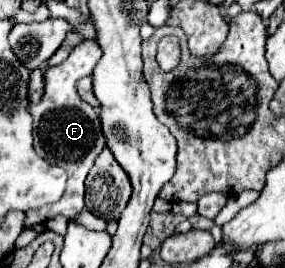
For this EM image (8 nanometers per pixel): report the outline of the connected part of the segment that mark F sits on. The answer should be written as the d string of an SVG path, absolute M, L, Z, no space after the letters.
M84 39L74 47L70 57L62 61L58 67L50 67L44 73L46 79L46 91L38 105L30 107L30 113L34 117L34 149L36 153L46 159L52 165L60 165L68 173L68 185L62 195L62 199L54 205L46 205L34 211L26 213L26 225L34 223L46 223L50 217L64 215L66 219L74 219L82 207L84 207L84 181L94 165L96 155L106 147L98 113L82 101L76 93L76 81L80 81L86 75L92 75L94 65L102 57L102 49L94 39Z

